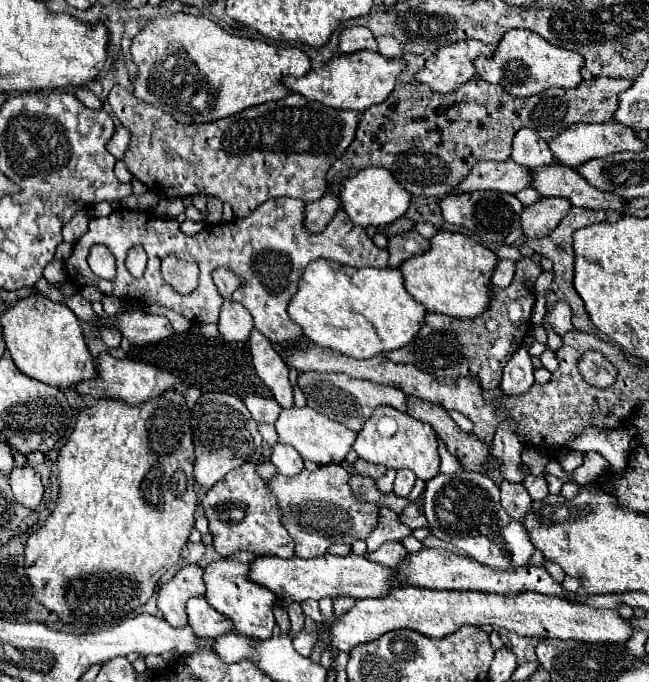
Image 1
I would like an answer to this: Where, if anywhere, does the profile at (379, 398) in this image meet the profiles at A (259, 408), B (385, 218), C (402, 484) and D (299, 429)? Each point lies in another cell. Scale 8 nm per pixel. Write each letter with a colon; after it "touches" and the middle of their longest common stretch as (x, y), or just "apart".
A: apart
B: apart
C: apart
D: touches (330, 418)

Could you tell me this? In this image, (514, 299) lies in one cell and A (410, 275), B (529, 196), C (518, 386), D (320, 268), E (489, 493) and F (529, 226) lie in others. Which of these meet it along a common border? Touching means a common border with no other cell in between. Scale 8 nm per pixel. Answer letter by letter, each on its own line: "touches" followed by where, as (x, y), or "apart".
A: touches (466, 318)
B: apart
C: touches (504, 366)
D: touches (411, 339)
E: apart
F: apart

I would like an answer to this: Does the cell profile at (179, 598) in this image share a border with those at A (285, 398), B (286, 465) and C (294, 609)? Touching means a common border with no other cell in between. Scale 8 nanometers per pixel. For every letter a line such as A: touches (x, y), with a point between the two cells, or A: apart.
A: apart
B: apart
C: apart

